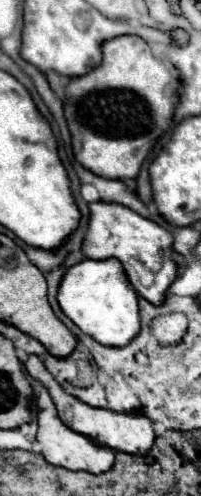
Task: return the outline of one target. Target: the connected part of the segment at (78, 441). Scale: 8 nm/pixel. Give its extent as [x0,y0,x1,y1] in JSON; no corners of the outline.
[37,390,115,474]

